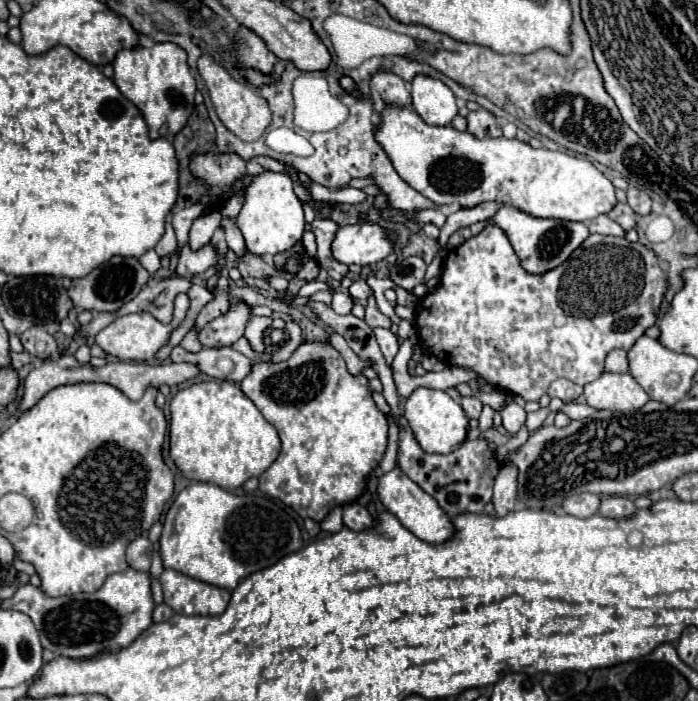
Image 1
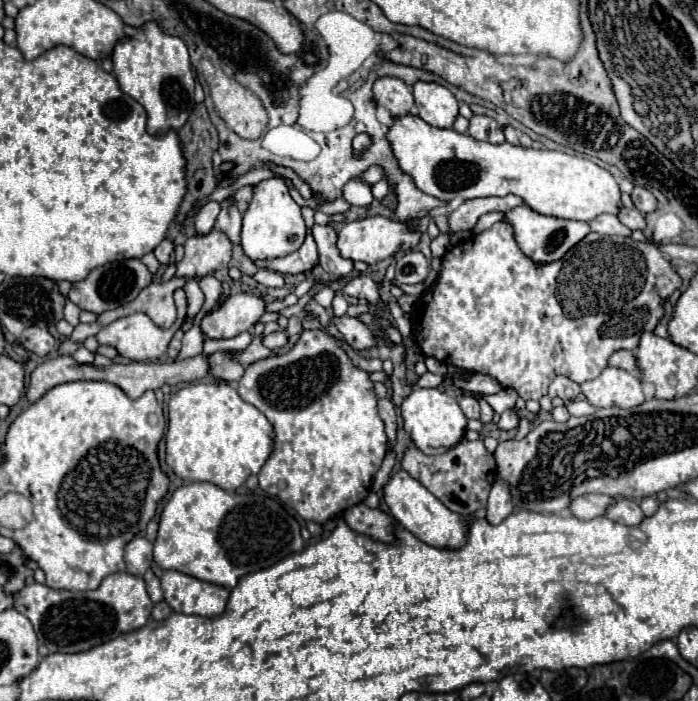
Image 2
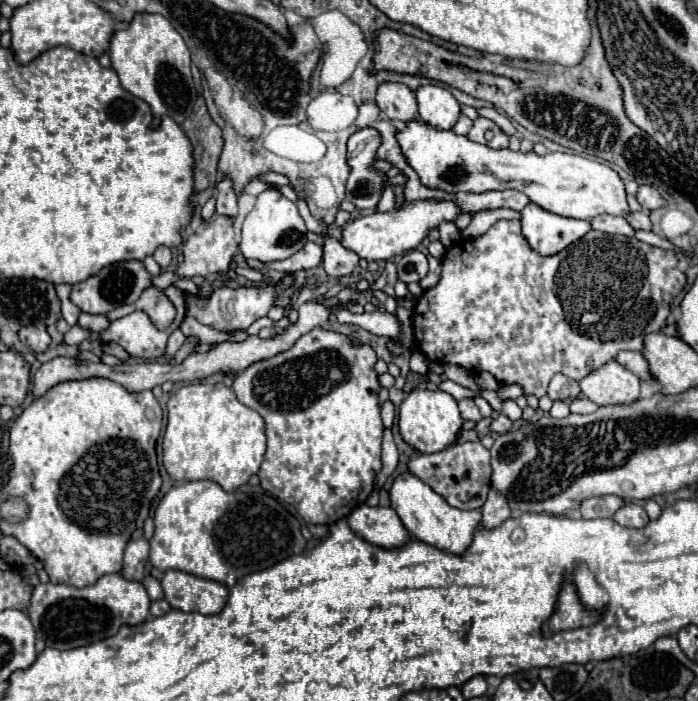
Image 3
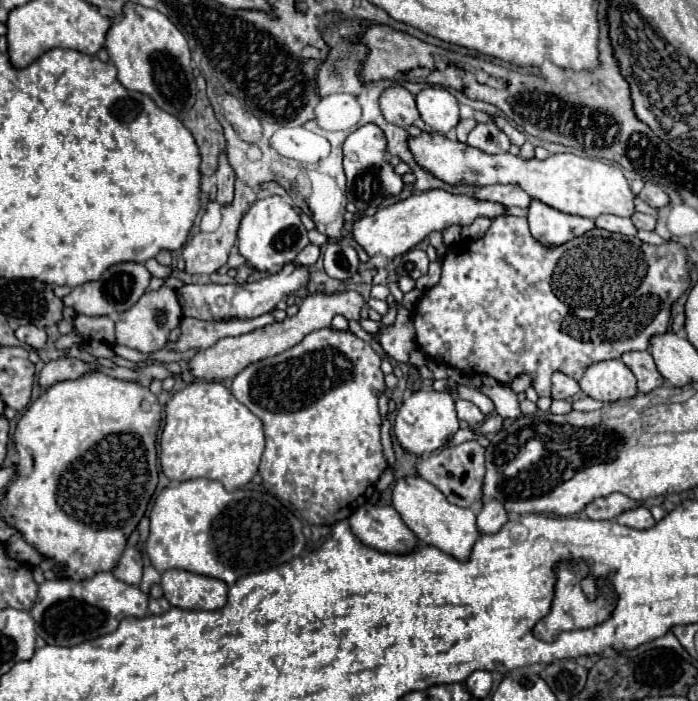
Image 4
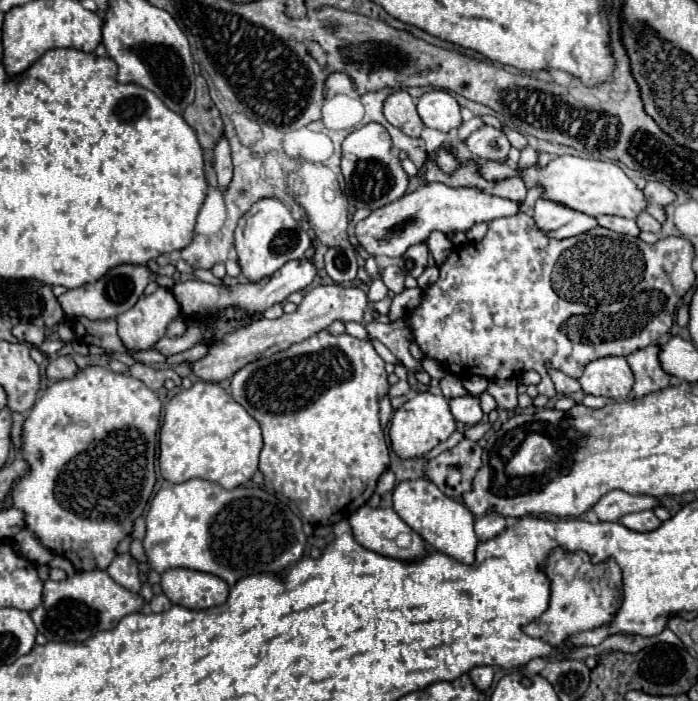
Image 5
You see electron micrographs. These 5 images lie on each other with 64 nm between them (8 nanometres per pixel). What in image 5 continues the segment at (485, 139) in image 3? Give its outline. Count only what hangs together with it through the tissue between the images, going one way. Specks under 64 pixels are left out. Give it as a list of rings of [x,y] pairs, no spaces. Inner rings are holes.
[[[484,126],[484,128],[476,130],[474,134],[470,134],[466,144],[468,144],[472,156],[476,156],[480,160],[504,160],[510,150],[510,142],[508,142],[506,134],[492,126]]]

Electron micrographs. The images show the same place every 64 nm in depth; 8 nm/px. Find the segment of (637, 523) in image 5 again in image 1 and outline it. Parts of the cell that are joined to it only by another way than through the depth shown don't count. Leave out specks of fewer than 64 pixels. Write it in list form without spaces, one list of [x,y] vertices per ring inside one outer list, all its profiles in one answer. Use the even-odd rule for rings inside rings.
[[[606,496],[606,498],[602,498],[602,506],[600,506],[600,514],[602,516],[608,516],[608,518],[630,518],[636,512],[638,512],[638,508],[626,496]]]

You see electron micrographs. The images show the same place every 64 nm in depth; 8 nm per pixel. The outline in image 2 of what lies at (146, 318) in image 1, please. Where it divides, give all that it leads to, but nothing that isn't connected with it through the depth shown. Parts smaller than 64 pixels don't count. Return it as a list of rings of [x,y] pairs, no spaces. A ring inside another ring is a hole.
[[[176,290],[174,292],[174,302],[176,302],[176,308],[178,308],[178,318],[176,322],[168,328],[168,330],[162,330],[158,328],[146,314],[142,312],[136,312],[136,314],[130,314],[130,316],[124,316],[124,318],[118,318],[116,322],[104,326],[96,338],[100,344],[110,344],[110,346],[116,346],[116,350],[120,352],[120,356],[126,356],[130,360],[160,360],[164,354],[166,354],[166,348],[168,348],[168,342],[170,338],[174,336],[174,332],[182,326],[182,322],[186,320],[186,294],[184,290]]]

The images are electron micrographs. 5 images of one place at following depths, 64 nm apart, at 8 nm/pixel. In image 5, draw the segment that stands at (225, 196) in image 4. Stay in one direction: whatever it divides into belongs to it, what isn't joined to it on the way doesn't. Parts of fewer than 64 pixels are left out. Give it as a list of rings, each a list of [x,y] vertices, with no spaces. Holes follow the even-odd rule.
[[[226,134],[220,136],[218,144],[214,146],[214,170],[218,174],[218,186],[226,190],[232,180],[232,160],[230,160],[230,144]]]

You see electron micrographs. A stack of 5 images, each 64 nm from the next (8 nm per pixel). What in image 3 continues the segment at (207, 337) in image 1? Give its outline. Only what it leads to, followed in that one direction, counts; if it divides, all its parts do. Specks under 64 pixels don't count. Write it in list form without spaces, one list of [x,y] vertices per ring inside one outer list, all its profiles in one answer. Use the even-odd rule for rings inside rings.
[[[286,274],[282,280],[278,282],[264,282],[264,286],[256,288],[256,286],[240,286],[240,288],[214,288],[212,294],[206,298],[202,292],[194,294],[184,294],[186,296],[186,314],[196,318],[198,322],[206,324],[206,326],[214,326],[218,330],[246,330],[254,320],[258,320],[260,316],[266,316],[268,310],[274,306],[276,298],[280,296],[280,292],[284,292],[286,288],[290,288],[296,282],[294,274]]]

